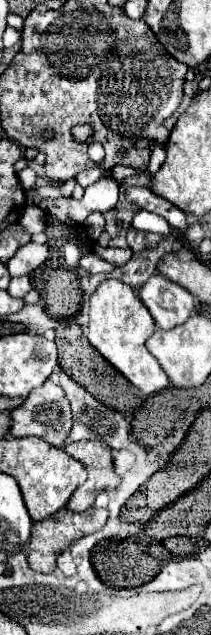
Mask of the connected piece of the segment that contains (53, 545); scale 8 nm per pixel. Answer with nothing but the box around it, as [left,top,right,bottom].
[28,507,108,573]

